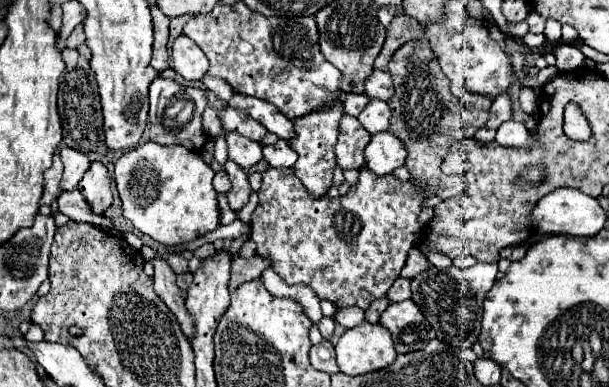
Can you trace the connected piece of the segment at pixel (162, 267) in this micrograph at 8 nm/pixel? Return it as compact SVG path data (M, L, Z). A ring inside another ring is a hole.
M153 260L155 266L155 292L157 296L169 306L169 310L175 314L183 334L187 340L191 340L195 336L195 324L191 314L185 308L185 298L183 292L177 288L175 284L175 272L161 260Z

